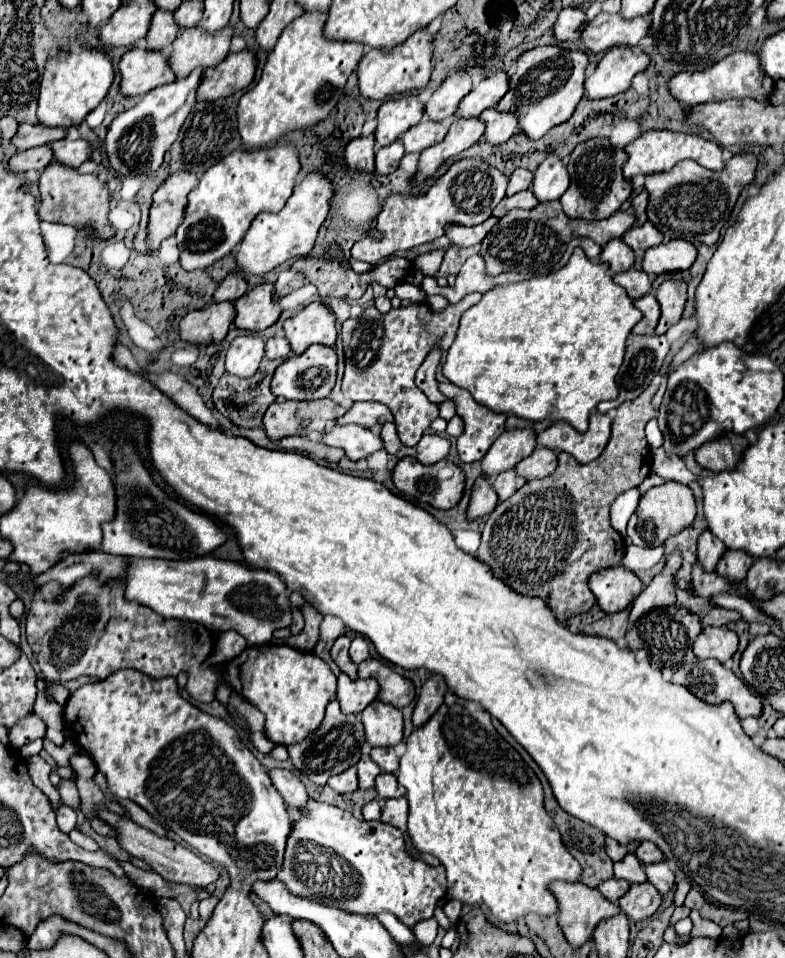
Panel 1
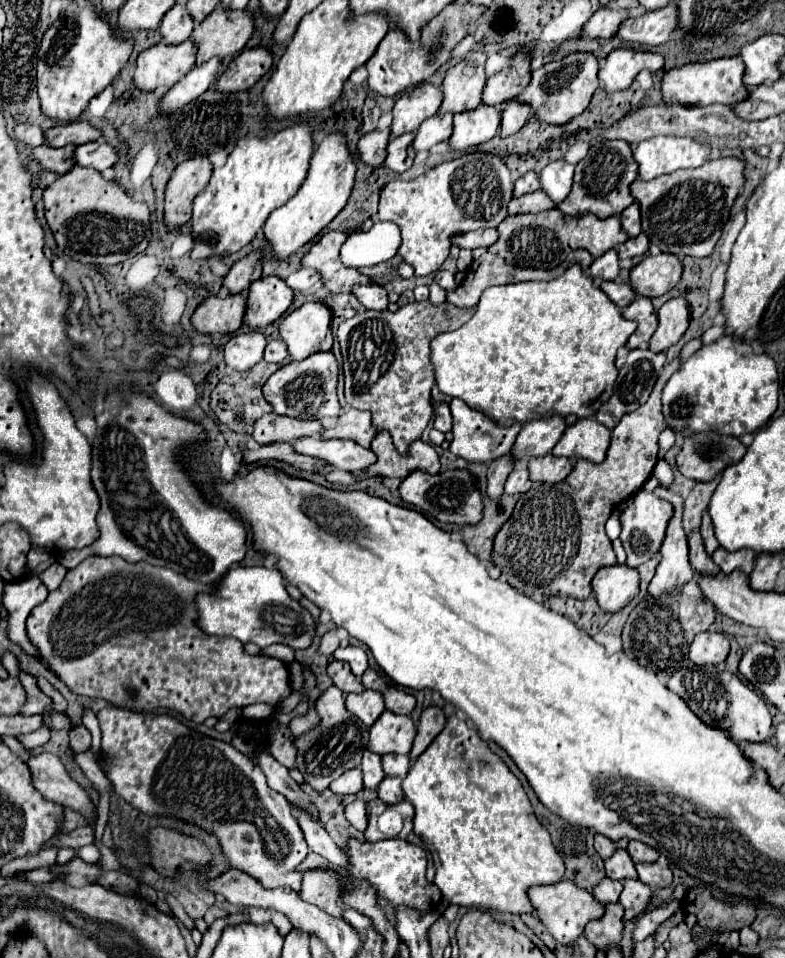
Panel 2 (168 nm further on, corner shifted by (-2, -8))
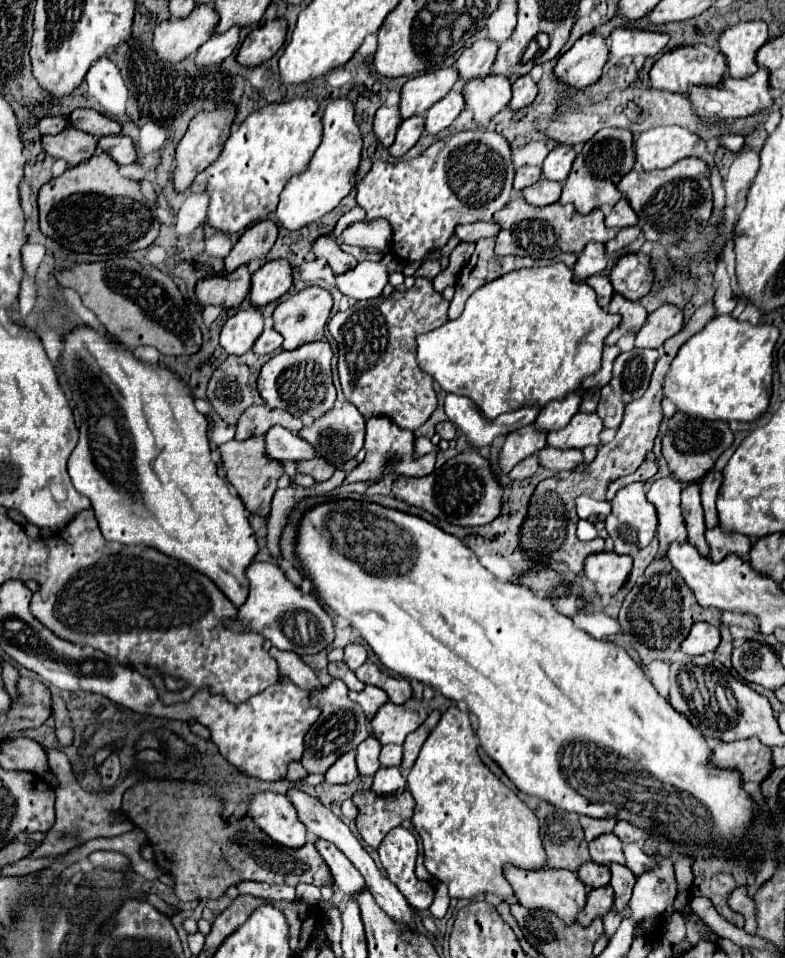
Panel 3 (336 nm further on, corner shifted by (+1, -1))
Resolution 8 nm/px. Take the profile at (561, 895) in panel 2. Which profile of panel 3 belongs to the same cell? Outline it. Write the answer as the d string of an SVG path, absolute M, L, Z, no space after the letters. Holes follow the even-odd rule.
M506 867L506 879L512 885L518 903L528 907L528 909L546 909L556 913L558 917L562 917L562 921L566 921L566 925L576 923L576 915L582 911L582 907L586 905L586 897L588 897L588 889L586 885L582 885L582 881L578 879L576 873L568 871L568 869L538 869L538 871L522 871L518 867Z

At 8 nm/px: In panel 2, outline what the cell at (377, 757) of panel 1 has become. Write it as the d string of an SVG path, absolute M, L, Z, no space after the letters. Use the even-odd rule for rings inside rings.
M385 754L383 758L383 770L387 776L399 776L405 778L409 772L409 756L399 756L399 754Z

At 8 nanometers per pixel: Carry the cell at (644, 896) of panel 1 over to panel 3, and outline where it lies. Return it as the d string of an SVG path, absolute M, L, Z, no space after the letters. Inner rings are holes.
M612 863L610 871L612 871L610 885L614 889L614 909L618 913L622 913L628 907L628 903L630 903L636 875L630 873L630 869L626 869L624 865L618 865L618 863Z

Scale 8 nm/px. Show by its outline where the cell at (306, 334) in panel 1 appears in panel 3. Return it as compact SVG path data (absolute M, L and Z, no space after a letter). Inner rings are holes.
M306 287L300 293L292 295L290 299L280 301L272 317L274 317L274 329L284 337L282 347L290 351L290 349L298 349L304 343L322 341L330 309L332 309L332 295L322 287Z

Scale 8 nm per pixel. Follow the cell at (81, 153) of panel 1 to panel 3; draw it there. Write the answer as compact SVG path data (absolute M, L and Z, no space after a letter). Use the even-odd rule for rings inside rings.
M106 135L98 139L98 149L110 153L118 165L130 165L136 161L136 149L130 137L124 135Z

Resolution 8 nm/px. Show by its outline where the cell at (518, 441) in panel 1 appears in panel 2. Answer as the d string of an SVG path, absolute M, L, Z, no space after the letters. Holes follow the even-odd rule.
M551 416L551 418L541 418L529 424L523 424L523 430L519 432L511 448L513 458L523 460L523 458L547 454L559 442L565 428L567 424L563 416Z

